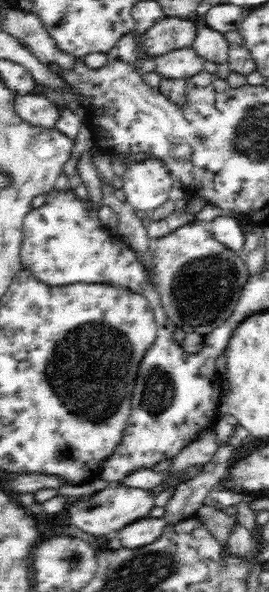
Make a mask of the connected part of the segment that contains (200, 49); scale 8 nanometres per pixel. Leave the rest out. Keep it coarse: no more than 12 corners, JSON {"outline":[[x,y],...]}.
{"outline":[[203,24],[192,49],[201,59],[228,60],[223,34]]}

